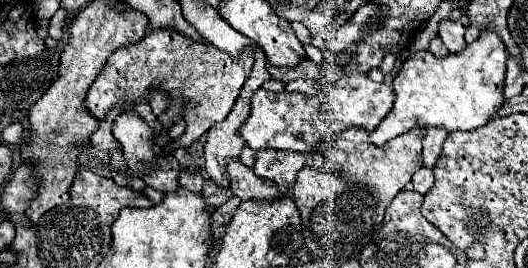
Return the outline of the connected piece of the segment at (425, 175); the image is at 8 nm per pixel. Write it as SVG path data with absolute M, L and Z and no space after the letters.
M419 168L413 174L413 180L411 182L413 182L413 188L419 194L427 194L433 188L433 170L431 168Z

